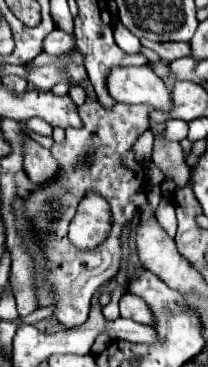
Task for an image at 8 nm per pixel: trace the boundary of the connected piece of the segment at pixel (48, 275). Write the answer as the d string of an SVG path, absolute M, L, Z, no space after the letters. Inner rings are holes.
M86 96L86 102L78 106L82 128L66 128L66 140L52 146L52 156L58 162L58 178L36 186L26 198L22 198L24 220L34 228L38 246L46 256L44 280L54 294L54 316L68 328L86 322L94 290L102 282L114 278L120 270L122 230L138 212L132 196L144 188L144 166L136 160L134 142L140 138L140 134L148 130L150 112L152 106L146 104L116 104L112 108L104 108L96 98ZM86 190L94 190L108 200L113 213L112 230L107 240L100 244L100 248L80 252L74 250L74 246L70 246L68 242L68 224L74 218L76 206Z

